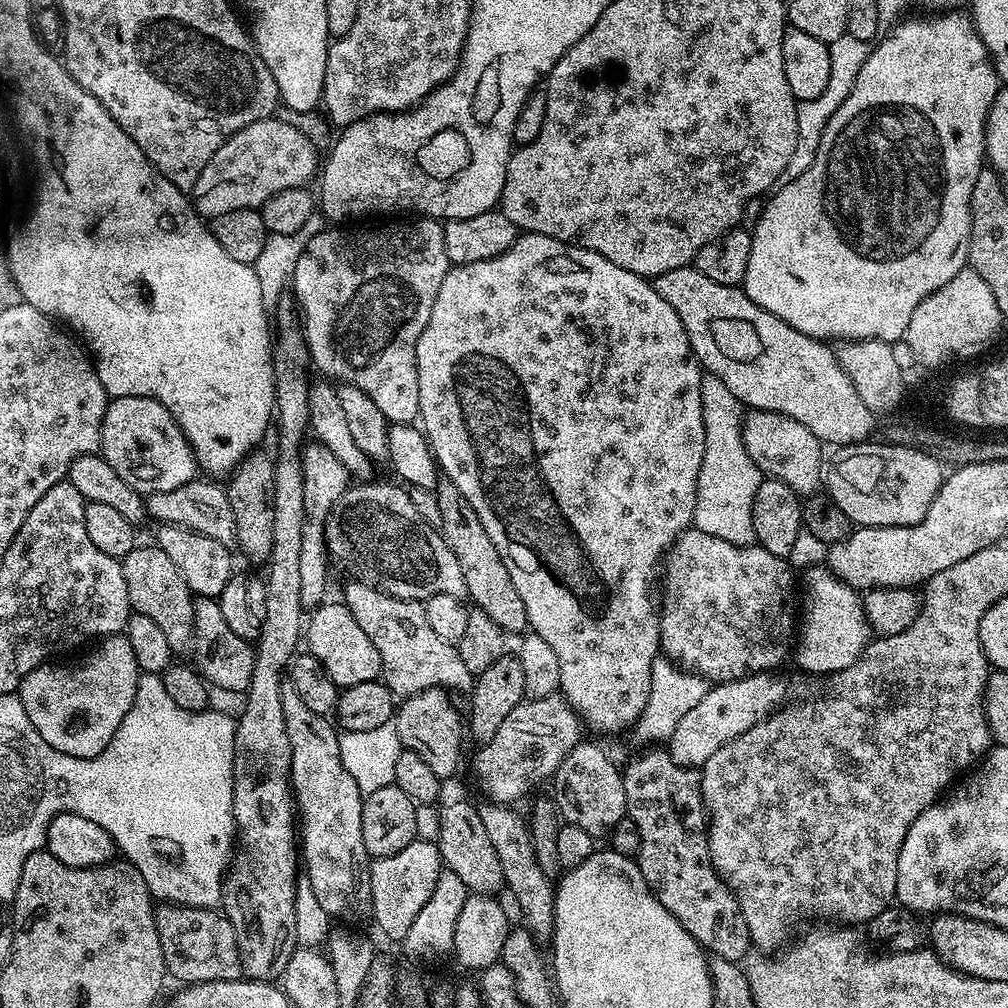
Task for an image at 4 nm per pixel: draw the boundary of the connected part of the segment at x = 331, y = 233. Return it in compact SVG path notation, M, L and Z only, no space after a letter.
M412 218L409 224L388 224L385 228L352 228L348 226L332 226L318 233L305 246L304 253L298 258L296 269L291 281L294 283L294 292L300 295L299 311L302 313L302 327L304 336L308 339L310 360L316 364L333 381L340 384L353 384L358 386L382 410L382 414L392 424L411 424L419 417L420 403L418 402L418 366L416 365L416 347L418 338L430 322L430 310L438 298L438 290L442 286L442 278L446 278L450 261L446 254L444 241L444 224L435 218Z

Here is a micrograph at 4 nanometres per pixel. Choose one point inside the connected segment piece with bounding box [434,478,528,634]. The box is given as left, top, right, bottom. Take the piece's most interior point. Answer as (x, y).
(488, 584)

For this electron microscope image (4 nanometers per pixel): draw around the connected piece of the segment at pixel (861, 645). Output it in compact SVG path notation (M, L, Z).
M810 567L805 576L806 590L802 592L794 656L796 652L796 660L802 669L828 676L848 668L860 657L870 642L871 626L866 619L861 595L842 583L827 567Z

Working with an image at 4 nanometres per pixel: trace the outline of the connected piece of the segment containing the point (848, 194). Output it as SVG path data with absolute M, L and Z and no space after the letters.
M949 10L943 14L929 15L929 20L901 19L869 51L866 62L854 82L854 90L850 90L846 102L842 102L842 106L834 110L830 122L826 122L822 142L818 146L818 154L810 170L806 170L802 178L794 178L790 186L776 188L771 193L772 201L757 218L756 228L751 229L750 262L746 266L742 285L744 293L765 312L774 314L782 318L782 322L794 326L794 330L825 342L903 341L914 310L918 310L918 306L927 296L932 296L942 286L946 286L946 282L950 282L950 278L954 278L968 264L972 225L970 194L974 194L974 182L978 182L978 174L986 164L984 126L988 122L988 111L992 109L998 91L998 77L992 58L988 55L988 47L976 33L976 25L967 15L960 15L964 14Z

